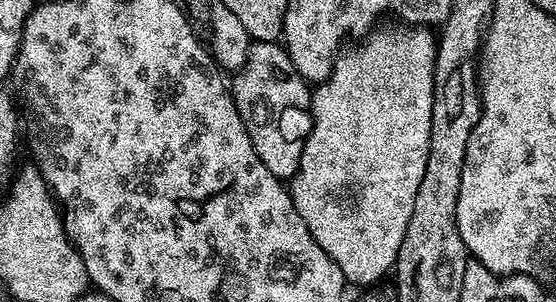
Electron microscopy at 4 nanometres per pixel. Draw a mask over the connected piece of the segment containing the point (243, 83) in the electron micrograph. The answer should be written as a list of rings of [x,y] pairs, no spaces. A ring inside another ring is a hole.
[[[251,42],[248,61],[233,79],[234,104],[240,113],[240,121],[244,121],[244,129],[248,129],[248,137],[252,137],[256,157],[268,165],[268,173],[277,179],[293,179],[300,165],[300,153],[304,153],[306,139],[314,124],[311,84],[298,72],[296,65],[292,65],[292,57],[288,57],[281,42]]]

